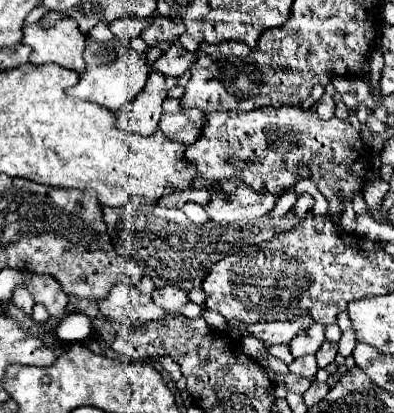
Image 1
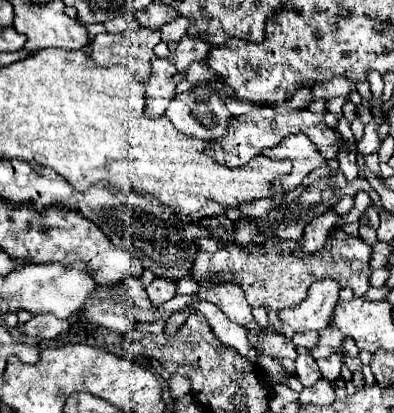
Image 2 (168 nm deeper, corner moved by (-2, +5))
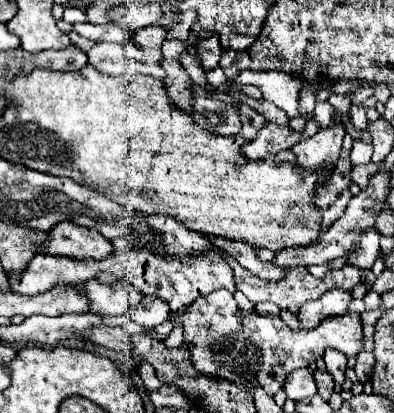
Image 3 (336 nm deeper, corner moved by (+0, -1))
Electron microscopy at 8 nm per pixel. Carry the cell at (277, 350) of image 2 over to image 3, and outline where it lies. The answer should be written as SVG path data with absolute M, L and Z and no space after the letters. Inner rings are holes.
M341 288L327 290L321 298L305 302L301 306L297 318L299 326L305 330L291 330L287 324L283 324L279 316L263 316L257 312L241 314L229 290L215 290L207 296L197 298L179 318L173 316L173 322L177 324L179 320L185 328L185 342L195 344L191 350L191 358L203 374L217 374L217 378L241 382L243 386L247 386L247 390L251 390L253 384L259 382L259 386L269 396L275 396L289 372L313 364L317 358L323 356L327 348L335 348L347 358L357 356L363 350L365 336L361 314L347 312L349 302L349 292Z

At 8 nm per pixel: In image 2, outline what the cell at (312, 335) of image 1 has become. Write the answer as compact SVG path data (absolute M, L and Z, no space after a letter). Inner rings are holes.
M327 326L327 328L321 330L319 344L317 344L317 348L311 350L311 356L313 356L313 358L327 358L327 356L331 356L331 354L339 354L339 356L341 356L341 362L343 362L343 358L345 358L343 340L345 340L345 336L343 336L337 328Z

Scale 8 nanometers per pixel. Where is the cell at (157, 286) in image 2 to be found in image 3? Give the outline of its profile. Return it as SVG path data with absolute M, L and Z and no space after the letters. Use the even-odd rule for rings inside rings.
M145 296L137 306L133 306L133 310L129 310L131 320L143 328L155 328L163 324L169 318L169 314L171 314L169 304L163 302L161 298L151 296Z

